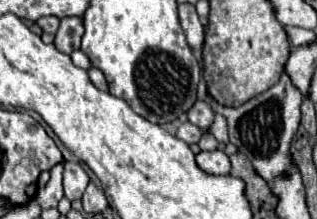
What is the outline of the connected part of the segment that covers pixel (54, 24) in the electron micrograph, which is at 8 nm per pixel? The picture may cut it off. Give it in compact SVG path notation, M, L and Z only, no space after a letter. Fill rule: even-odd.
M45 16L45 18L39 18L37 24L39 24L39 28L41 28L43 32L55 34L57 28L59 28L59 18L55 18L55 16Z

